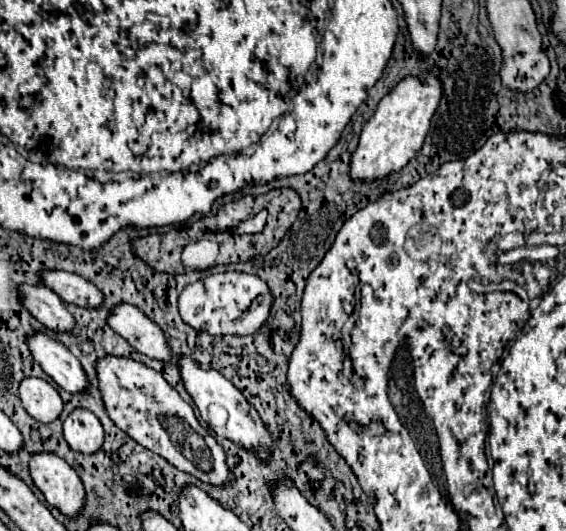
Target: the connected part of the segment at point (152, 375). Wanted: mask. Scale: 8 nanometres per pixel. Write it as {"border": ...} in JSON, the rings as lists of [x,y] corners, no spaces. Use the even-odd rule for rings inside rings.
{"border":[[[105,355],[105,357],[97,359],[95,369],[97,369],[99,391],[103,395],[103,403],[105,403],[107,415],[131,439],[135,439],[139,445],[147,447],[149,451],[165,457],[177,469],[181,469],[185,473],[191,473],[191,475],[195,475],[197,479],[201,479],[205,483],[225,485],[225,481],[229,481],[229,477],[233,477],[233,473],[229,473],[229,467],[225,465],[225,453],[223,453],[221,445],[217,445],[217,441],[199,425],[191,405],[181,399],[181,395],[163,379],[163,375],[159,371],[147,367],[145,363],[139,363],[139,361],[133,361],[133,359],[127,359],[127,357],[115,357],[115,355]],[[159,413],[163,413],[163,415],[179,415],[181,419],[185,419],[205,439],[205,443],[207,443],[207,447],[211,451],[211,461],[213,461],[211,471],[197,469],[191,461],[187,461],[181,455],[181,451],[175,449],[175,445],[169,441],[167,431],[159,423],[159,417],[157,417]]]}

